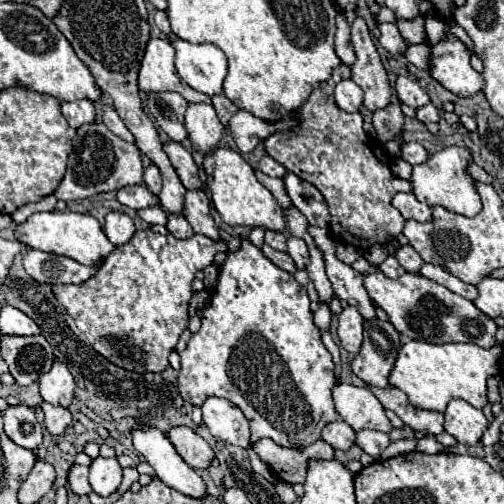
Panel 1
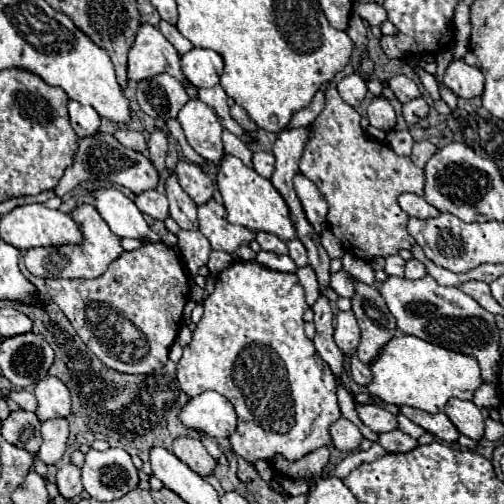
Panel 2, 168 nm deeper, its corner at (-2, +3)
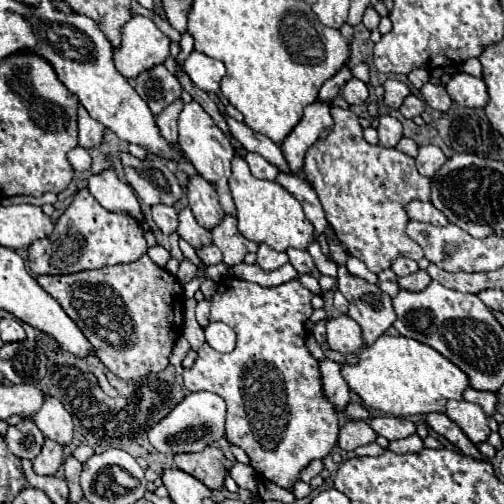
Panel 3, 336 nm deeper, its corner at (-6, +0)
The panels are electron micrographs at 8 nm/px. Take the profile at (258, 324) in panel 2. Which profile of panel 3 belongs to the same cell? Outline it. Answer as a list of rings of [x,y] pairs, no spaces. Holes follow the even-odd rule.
[[[226,276],[218,282],[218,290],[210,300],[210,322],[228,324],[236,336],[238,344],[230,354],[220,354],[204,342],[198,350],[198,358],[192,368],[184,368],[184,386],[190,392],[208,390],[220,394],[228,404],[228,430],[226,440],[240,446],[250,456],[250,466],[266,480],[292,490],[302,468],[312,460],[324,458],[332,452],[338,440],[338,412],[324,400],[324,390],[320,388],[320,366],[316,358],[308,352],[304,340],[304,322],[312,314],[312,292],[300,284],[298,278],[284,282],[274,288],[264,288],[236,276]]]

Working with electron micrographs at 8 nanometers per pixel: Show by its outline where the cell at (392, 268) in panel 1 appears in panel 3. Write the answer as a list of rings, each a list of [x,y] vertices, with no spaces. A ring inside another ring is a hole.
[[[398,258],[398,260],[392,264],[392,270],[394,270],[396,276],[400,278],[400,276],[408,276],[408,274],[416,272],[416,270],[418,270],[418,264],[416,264],[414,260],[410,260],[410,258]]]

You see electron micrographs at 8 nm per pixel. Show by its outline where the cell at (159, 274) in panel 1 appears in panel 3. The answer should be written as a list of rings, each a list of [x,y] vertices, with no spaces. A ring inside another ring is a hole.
[[[148,254],[130,264],[104,266],[98,270],[84,270],[64,276],[38,276],[38,284],[64,308],[64,312],[92,344],[98,360],[118,378],[138,380],[146,374],[160,372],[170,364],[168,356],[174,342],[182,334],[184,288],[176,276],[172,276],[166,268],[154,264]]]

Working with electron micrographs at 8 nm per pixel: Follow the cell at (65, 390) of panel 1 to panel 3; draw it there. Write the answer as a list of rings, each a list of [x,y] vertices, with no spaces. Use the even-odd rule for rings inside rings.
[[[44,396],[44,404],[32,416],[32,420],[46,438],[64,446],[72,440],[72,416],[60,404],[60,400],[56,400],[56,396]]]

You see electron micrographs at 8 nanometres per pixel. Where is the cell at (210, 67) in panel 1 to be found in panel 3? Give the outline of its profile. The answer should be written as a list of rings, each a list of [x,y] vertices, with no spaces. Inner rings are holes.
[[[196,50],[186,58],[184,70],[192,78],[192,82],[208,94],[216,94],[220,90],[220,80],[226,74],[226,68],[220,60],[214,60]]]

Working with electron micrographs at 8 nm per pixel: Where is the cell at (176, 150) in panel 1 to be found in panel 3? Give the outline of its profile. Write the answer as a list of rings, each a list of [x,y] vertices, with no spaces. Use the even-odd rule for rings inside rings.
[[[200,174],[192,176],[186,186],[190,210],[194,212],[194,218],[198,220],[200,226],[212,230],[220,220],[224,218],[224,212],[218,202],[218,194],[212,184],[208,184]]]

